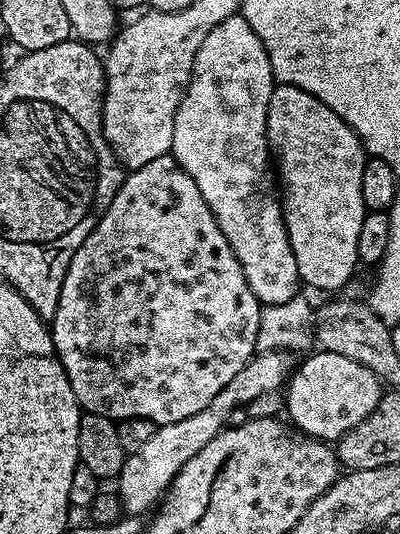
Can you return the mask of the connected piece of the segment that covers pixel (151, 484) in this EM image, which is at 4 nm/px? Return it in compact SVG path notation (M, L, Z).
M283 350L254 353L253 359L240 370L239 376L235 376L235 380L231 380L231 384L227 384L227 388L223 388L223 392L219 392L219 396L215 396L215 400L211 400L203 412L195 412L195 416L187 416L187 420L175 420L175 424L159 426L155 436L151 436L151 440L147 440L139 452L126 457L116 479L115 493L121 499L122 511L126 515L140 516L145 514L144 510L152 511L164 499L183 464L187 464L187 460L191 460L191 456L195 456L203 444L210 442L220 430L225 429L231 412L248 407L259 396L280 391L286 385L295 369L293 358L292 353Z

